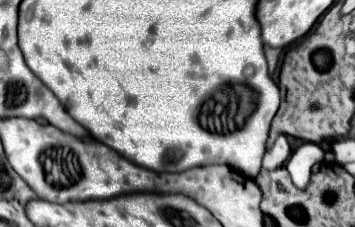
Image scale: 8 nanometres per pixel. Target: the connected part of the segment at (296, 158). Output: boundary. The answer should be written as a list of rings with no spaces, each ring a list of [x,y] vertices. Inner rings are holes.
[[[304,142],[294,150],[294,154],[288,160],[288,172],[292,176],[292,184],[296,188],[304,188],[310,180],[310,170],[316,162],[324,160],[324,150],[318,144]]]

